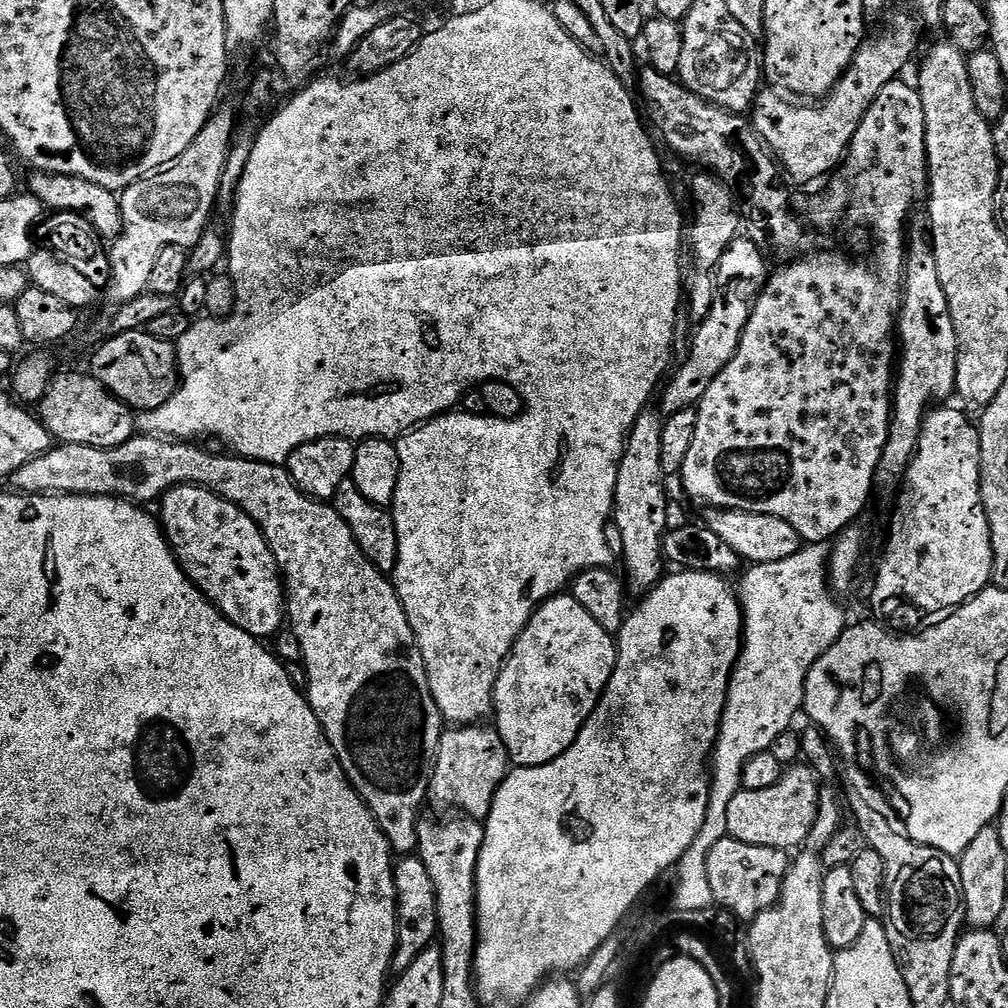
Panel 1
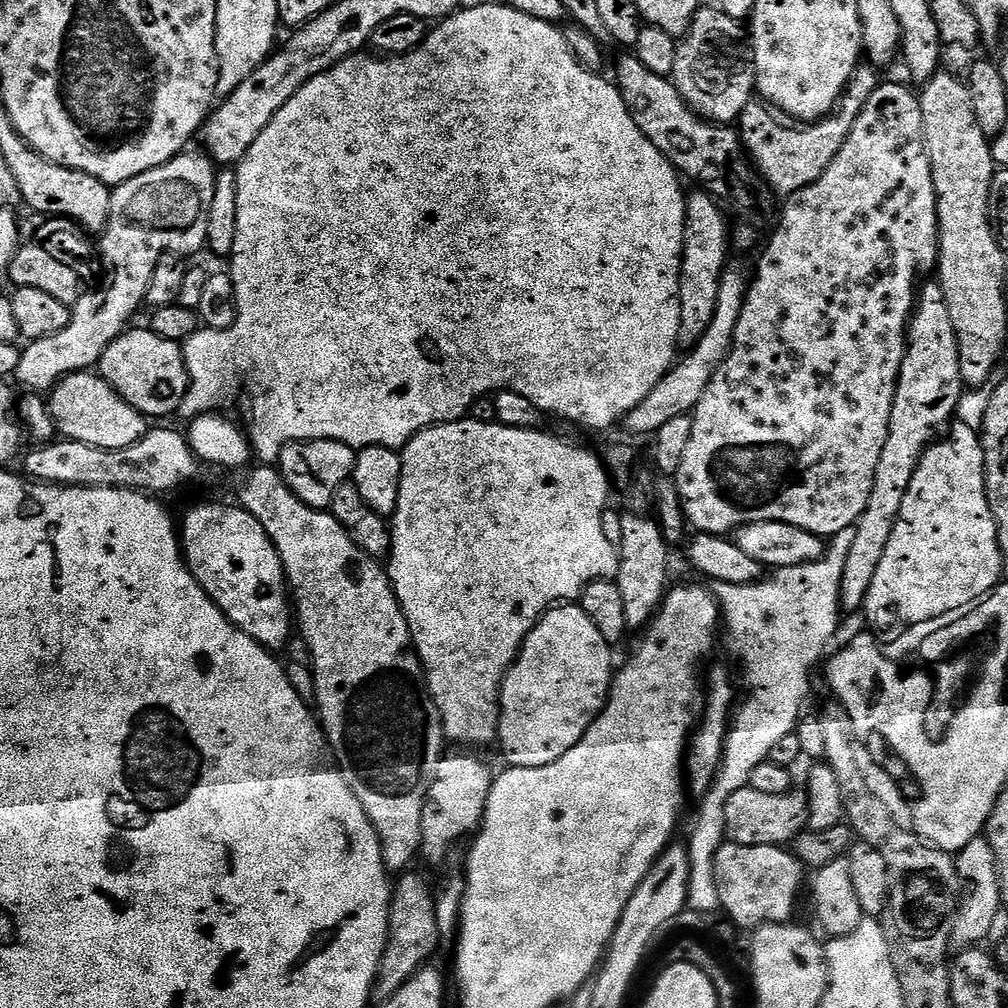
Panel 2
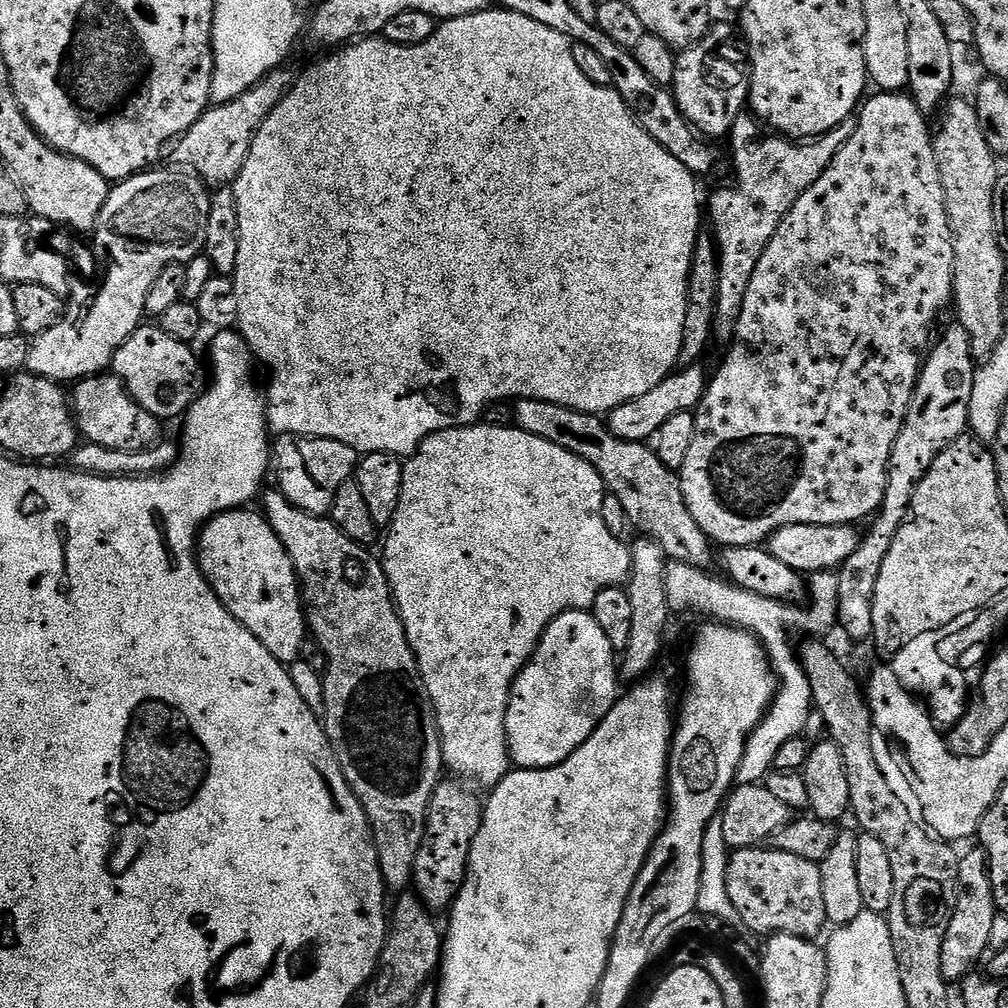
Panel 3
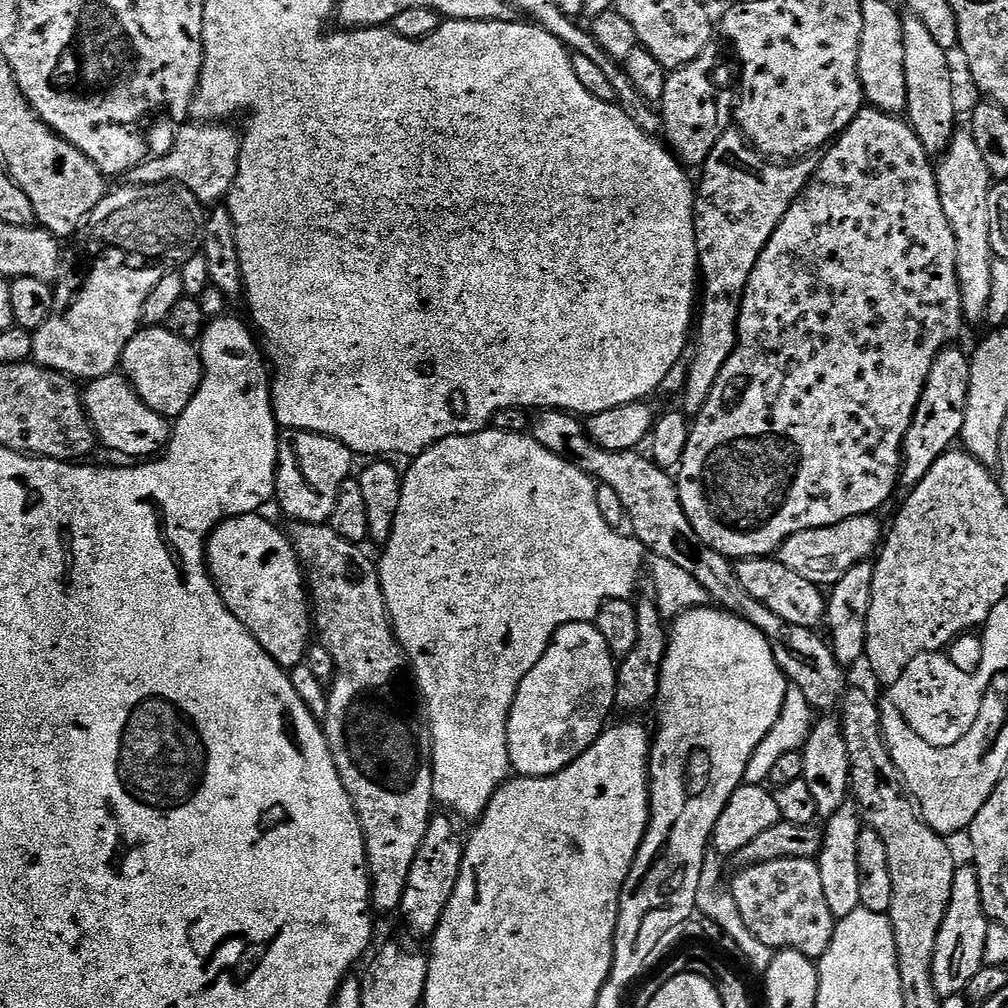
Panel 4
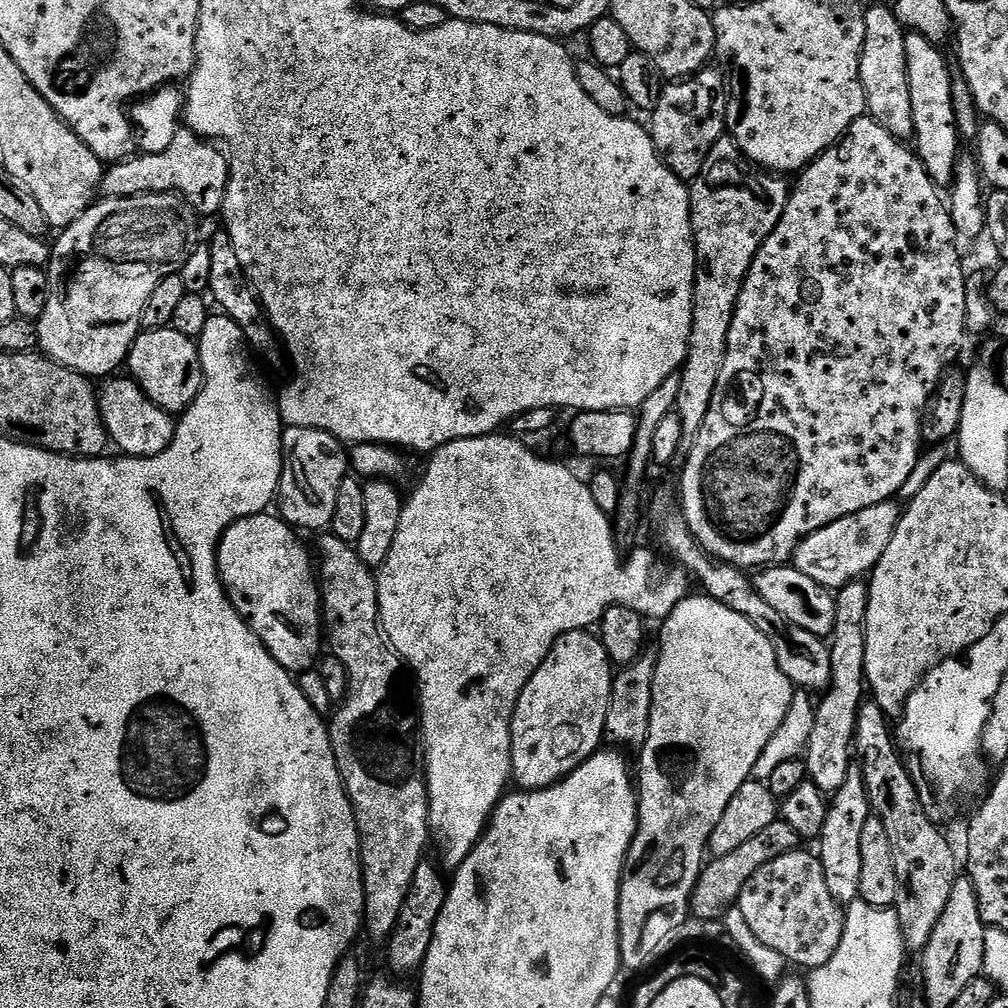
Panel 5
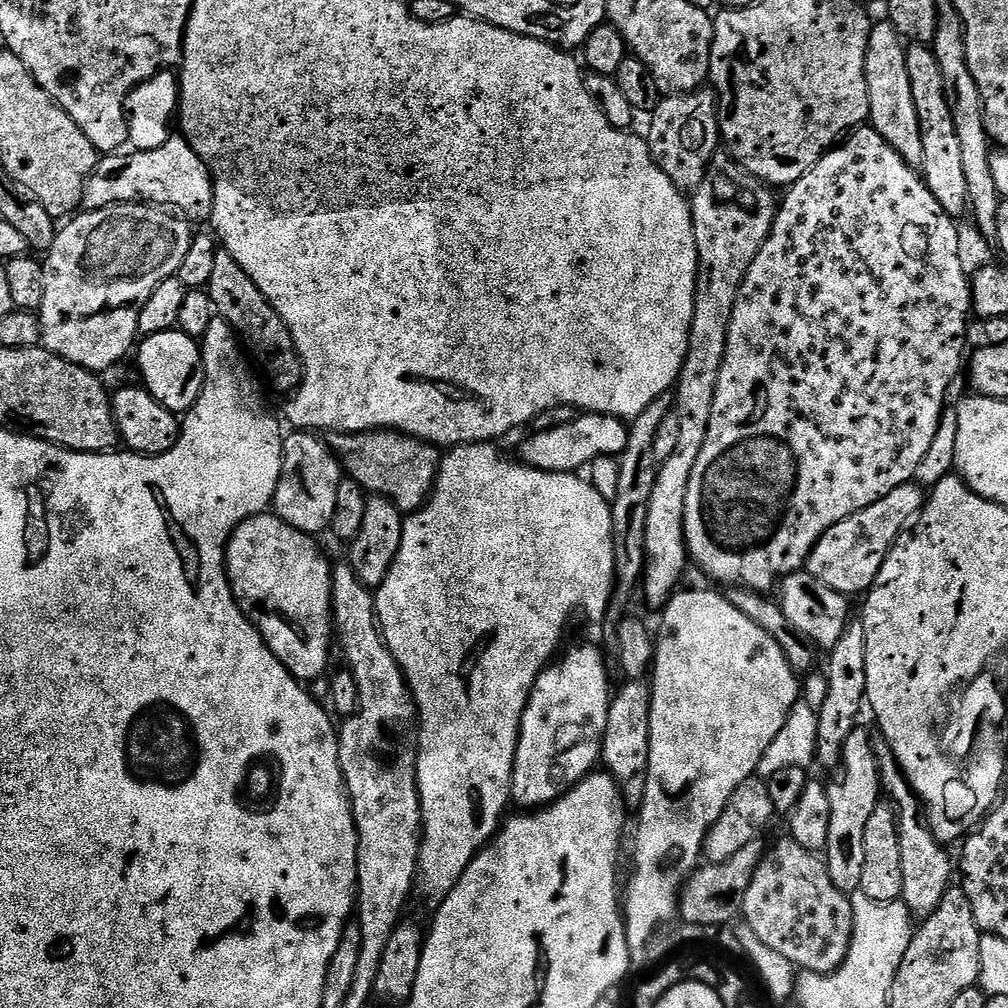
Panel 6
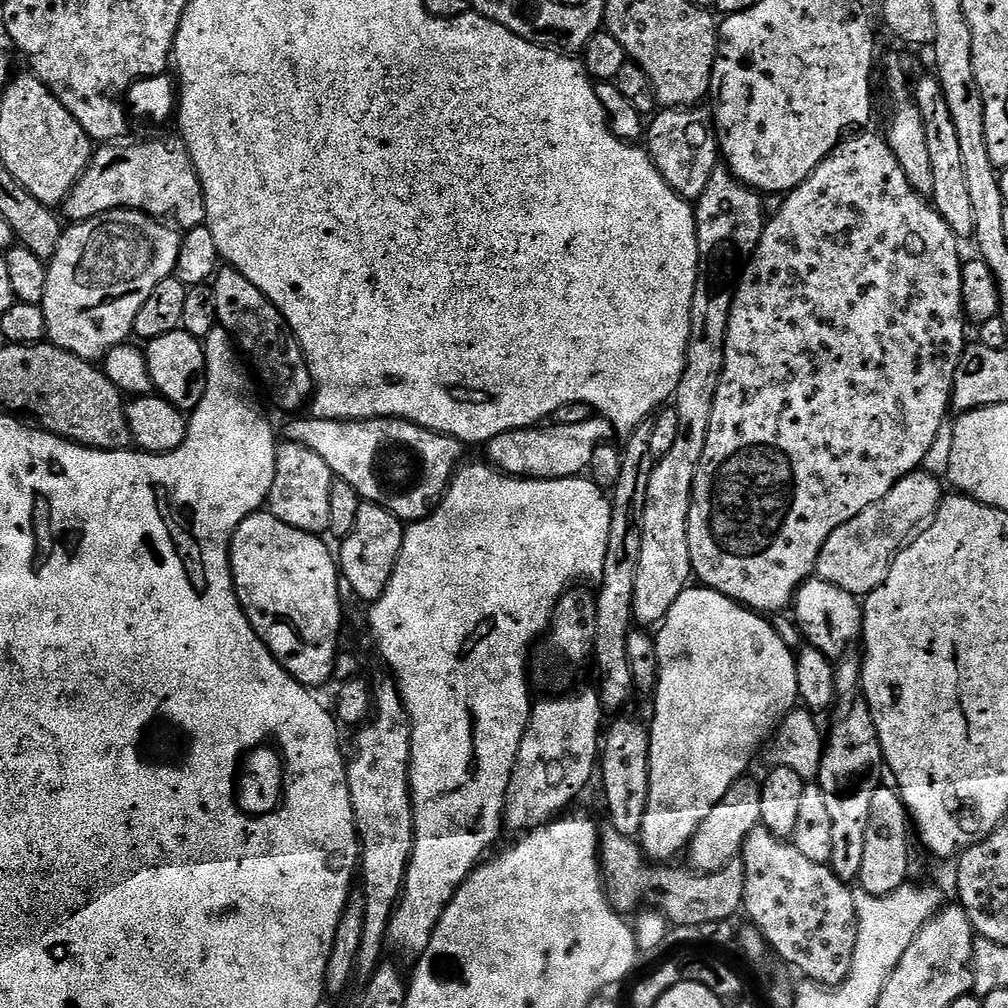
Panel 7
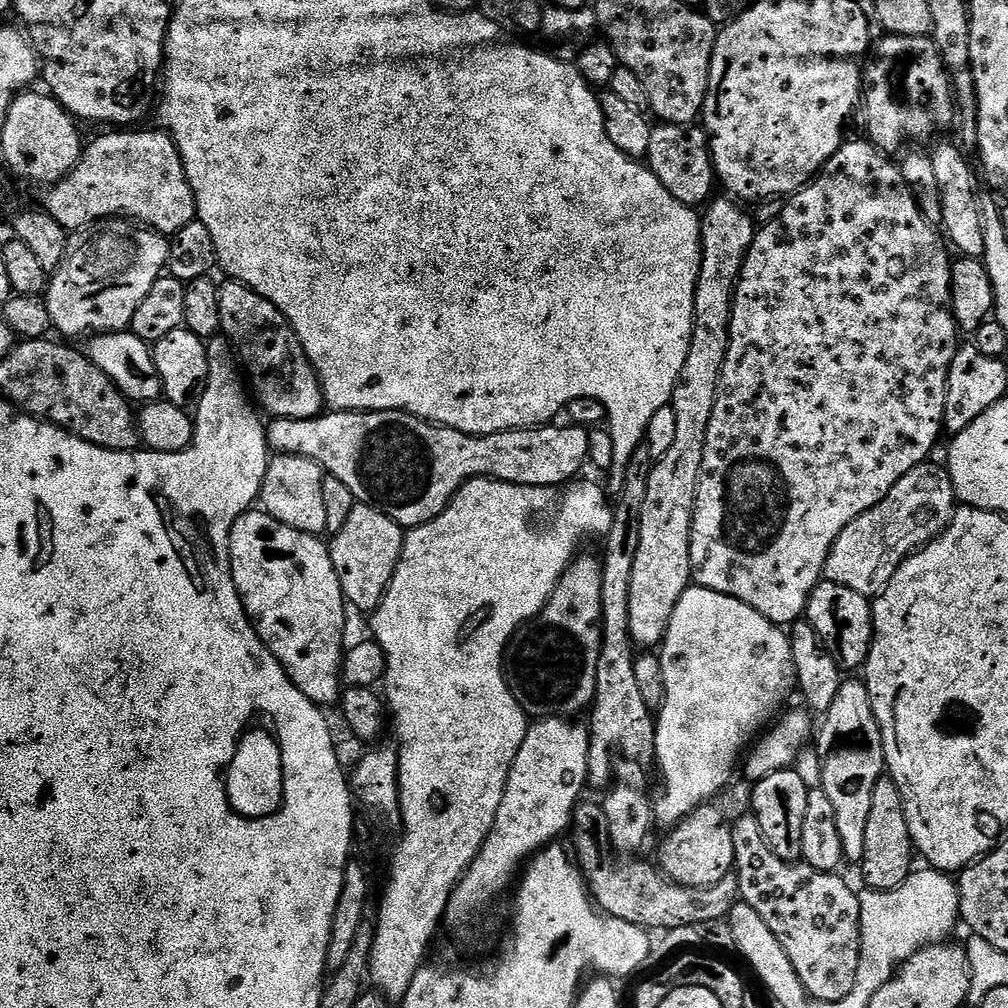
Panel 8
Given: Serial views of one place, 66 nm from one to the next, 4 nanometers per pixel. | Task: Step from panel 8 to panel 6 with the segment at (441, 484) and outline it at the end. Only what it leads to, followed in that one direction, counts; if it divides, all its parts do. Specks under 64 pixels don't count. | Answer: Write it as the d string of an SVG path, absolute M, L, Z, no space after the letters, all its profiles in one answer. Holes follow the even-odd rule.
M590 412L580 414L576 421L564 426L557 426L552 430L533 431L529 440L520 444L519 459L543 472L579 473L587 469L596 458L603 456L619 457L626 450L628 424L620 421L616 414ZM341 432L333 435L330 447L340 461L341 469L357 480L372 496L385 496L401 513L411 514L423 508L436 486L442 452L435 444L427 444L405 432Z

